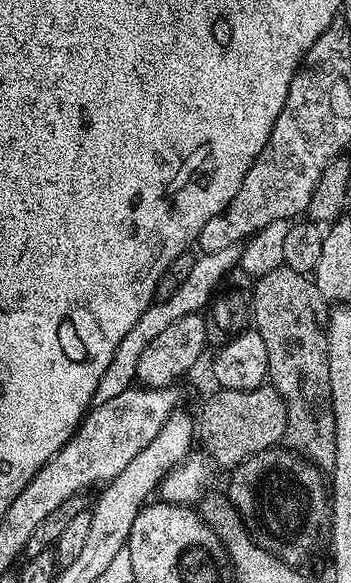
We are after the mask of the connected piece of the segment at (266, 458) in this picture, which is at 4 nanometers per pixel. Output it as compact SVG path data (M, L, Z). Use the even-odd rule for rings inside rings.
M275 447L244 459L244 463L234 466L229 477L228 500L254 542L284 563L305 566L318 544L323 544L330 524L332 493L327 478L322 478L323 470L289 447Z

